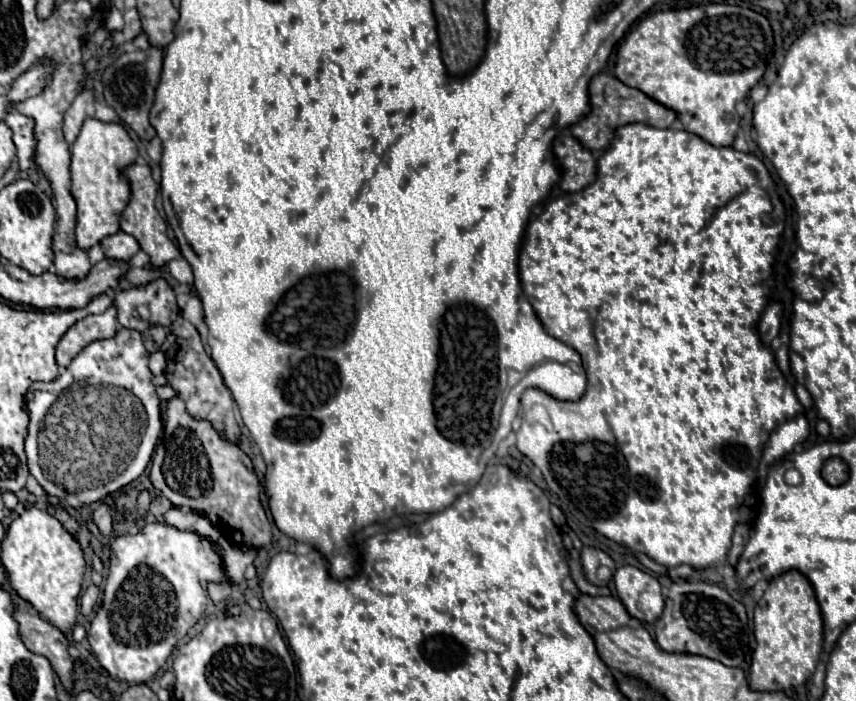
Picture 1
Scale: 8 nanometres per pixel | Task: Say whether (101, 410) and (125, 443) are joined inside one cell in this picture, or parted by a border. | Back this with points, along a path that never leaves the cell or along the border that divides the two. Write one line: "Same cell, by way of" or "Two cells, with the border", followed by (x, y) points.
Same cell, by way of (115, 424)

